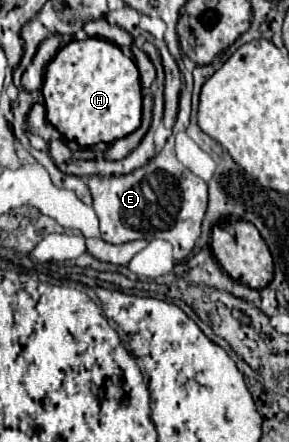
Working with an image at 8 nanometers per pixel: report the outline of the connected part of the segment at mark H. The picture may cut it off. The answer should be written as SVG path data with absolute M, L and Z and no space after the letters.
M89 37L85 41L71 41L51 59L45 73L43 97L49 123L67 139L77 141L81 147L93 147L97 143L113 143L129 133L133 133L141 125L141 81L137 65L123 55L123 51L105 41Z

